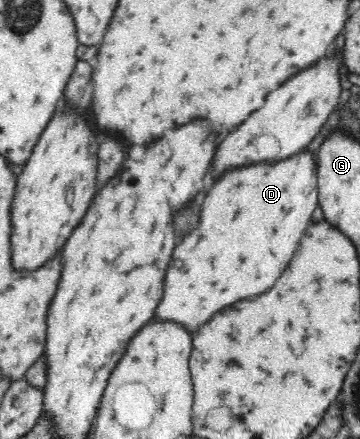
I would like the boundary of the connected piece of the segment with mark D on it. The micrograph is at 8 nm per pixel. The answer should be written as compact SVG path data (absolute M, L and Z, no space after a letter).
M301 152L285 162L245 166L223 174L223 178L217 180L205 196L199 224L187 238L183 238L181 244L177 244L177 250L173 252L173 262L169 262L169 270L165 274L163 300L157 305L154 317L179 323L189 333L195 334L201 324L225 306L273 288L293 258L299 240L311 222L313 210L317 208L316 170L311 153Z

